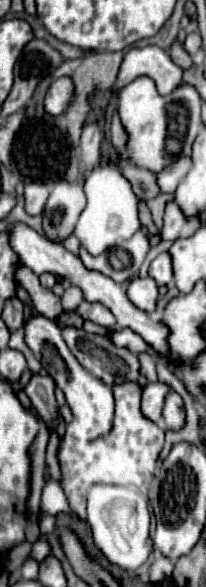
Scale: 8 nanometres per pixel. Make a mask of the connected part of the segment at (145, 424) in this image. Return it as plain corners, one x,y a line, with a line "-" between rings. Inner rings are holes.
127,382
113,386
115,394
115,420
113,430
105,438
95,442
77,442
77,422
67,426
65,438
59,446
59,464
63,472
63,490
67,494
71,510
85,518
93,532
95,546
105,558
123,570
137,570
151,554
150,523
151,513
147,510
149,490
153,474
157,470
157,456
163,448
163,428
147,420
141,410
141,386
-
91,488
89,504
87,492

